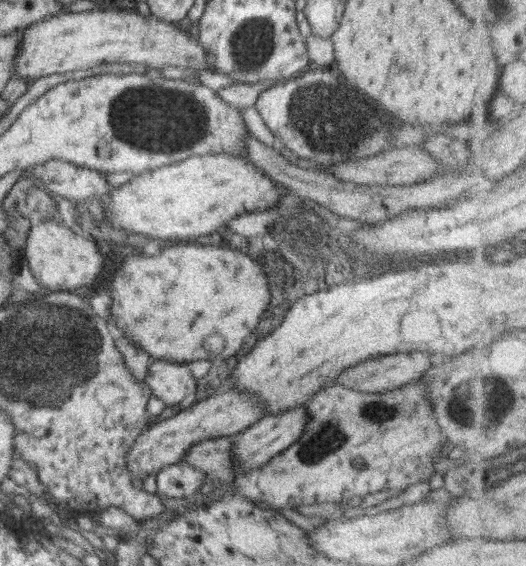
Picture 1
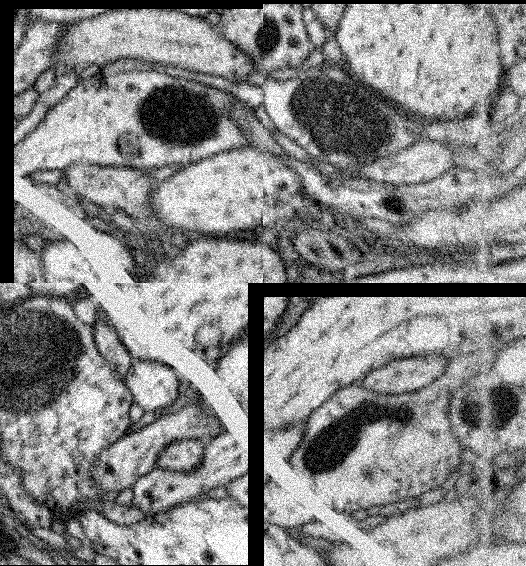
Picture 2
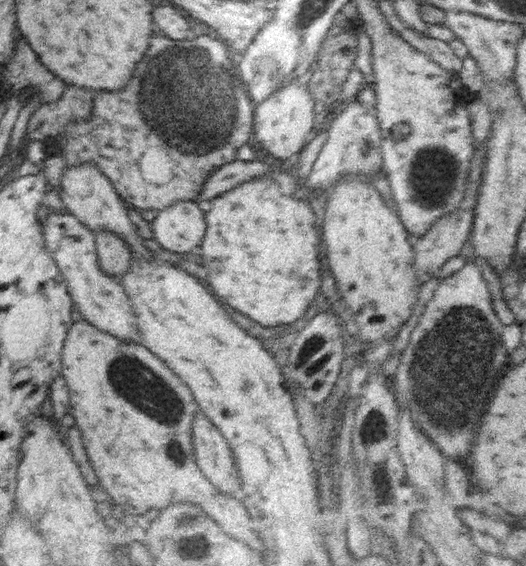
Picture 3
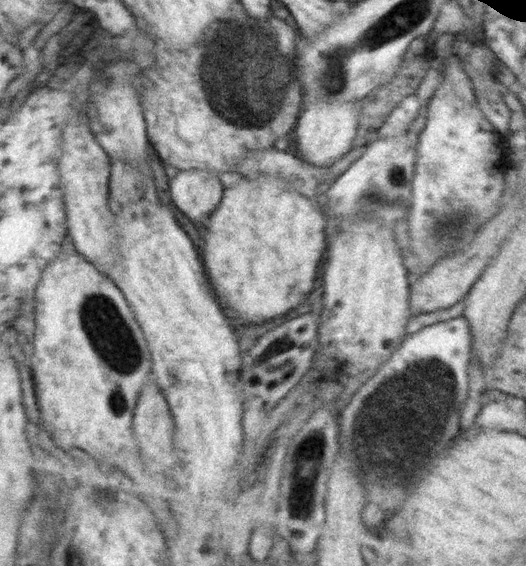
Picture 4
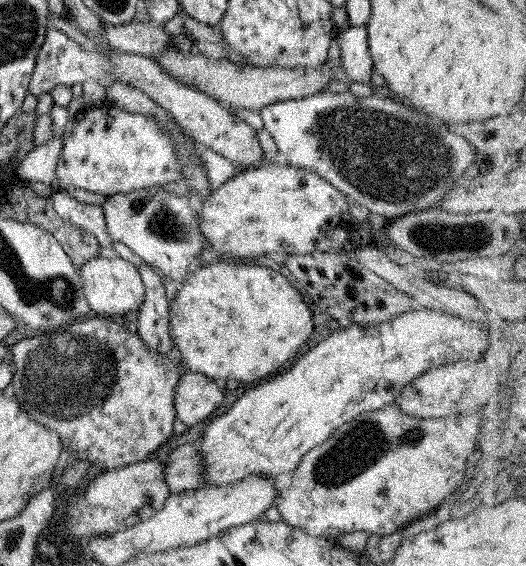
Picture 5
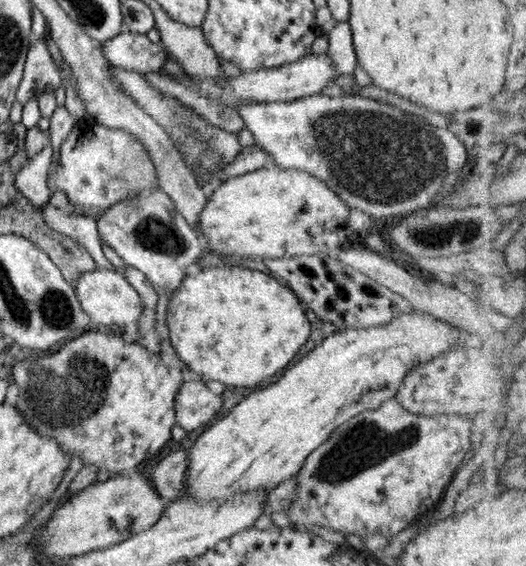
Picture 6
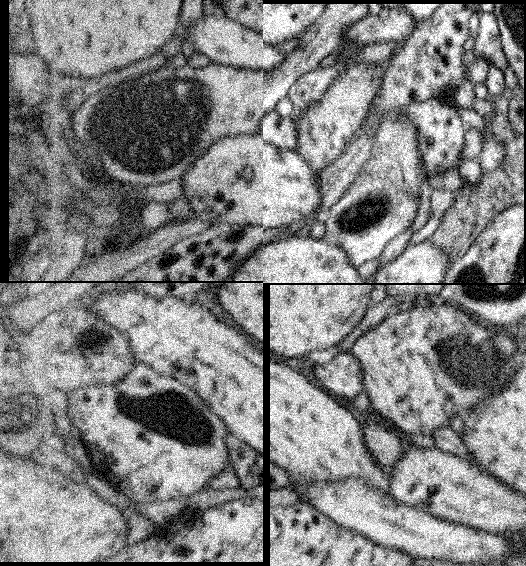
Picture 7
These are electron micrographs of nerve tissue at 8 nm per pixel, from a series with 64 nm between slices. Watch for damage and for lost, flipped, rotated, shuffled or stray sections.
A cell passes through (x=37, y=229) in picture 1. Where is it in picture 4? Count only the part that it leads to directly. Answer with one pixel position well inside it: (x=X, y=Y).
(x=323, y=133)

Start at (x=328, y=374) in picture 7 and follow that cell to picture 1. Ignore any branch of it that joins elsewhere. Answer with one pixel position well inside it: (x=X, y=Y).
(x=169, y=381)

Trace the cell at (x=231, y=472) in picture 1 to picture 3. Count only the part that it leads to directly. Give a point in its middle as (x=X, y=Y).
(x=113, y=253)

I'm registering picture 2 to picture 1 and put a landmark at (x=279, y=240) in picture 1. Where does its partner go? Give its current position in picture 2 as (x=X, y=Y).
(x=288, y=233)

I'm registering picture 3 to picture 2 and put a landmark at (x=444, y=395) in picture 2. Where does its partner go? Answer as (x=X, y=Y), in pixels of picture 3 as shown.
(x=196, y=488)

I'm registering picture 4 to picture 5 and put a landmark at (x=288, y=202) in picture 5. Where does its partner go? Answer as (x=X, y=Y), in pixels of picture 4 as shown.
(x=371, y=326)

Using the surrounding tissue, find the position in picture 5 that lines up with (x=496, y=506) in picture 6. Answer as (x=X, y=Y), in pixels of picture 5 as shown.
(x=496, y=511)

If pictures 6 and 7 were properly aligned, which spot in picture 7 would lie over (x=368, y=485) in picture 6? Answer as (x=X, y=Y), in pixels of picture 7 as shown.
(x=167, y=452)

